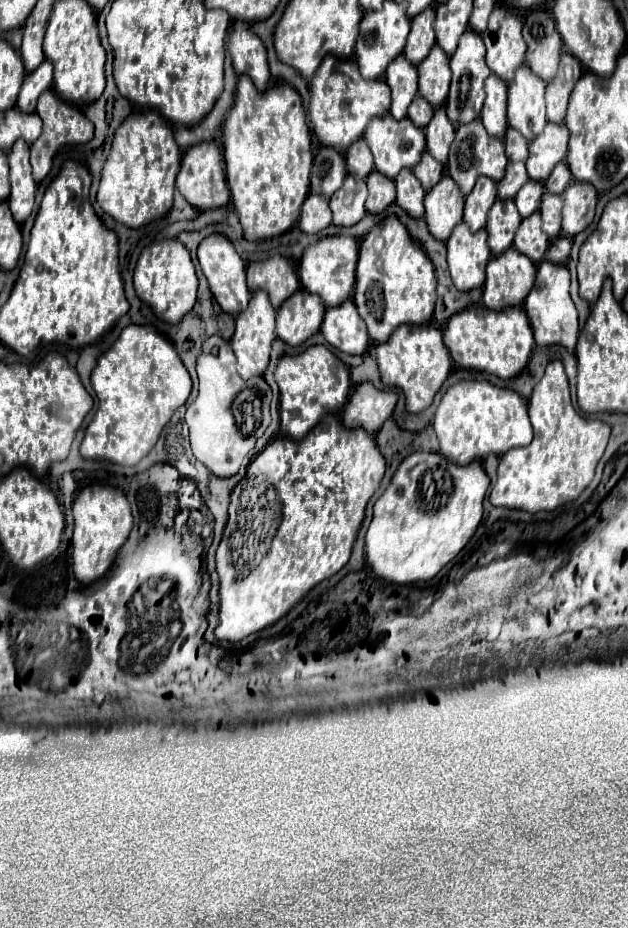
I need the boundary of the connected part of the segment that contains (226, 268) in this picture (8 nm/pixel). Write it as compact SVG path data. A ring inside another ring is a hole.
M211 233L209 237L205 237L201 241L199 251L197 251L197 259L199 259L199 265L203 269L203 275L209 281L213 297L217 299L221 309L225 313L229 313L229 315L237 315L237 313L245 311L247 303L251 299L251 293L249 293L246 283L246 264L237 255L233 243L225 235L221 235L221 233Z

